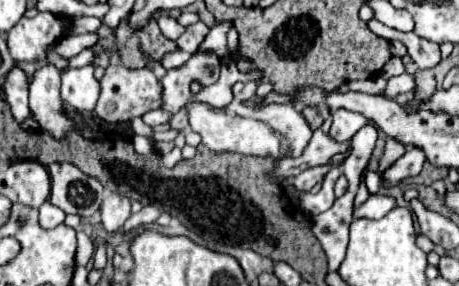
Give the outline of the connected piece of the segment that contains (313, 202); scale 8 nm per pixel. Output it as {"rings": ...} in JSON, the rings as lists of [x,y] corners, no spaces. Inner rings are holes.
{"rings":[[[331,168],[323,180],[323,188],[319,194],[311,194],[311,192],[305,192],[301,194],[301,208],[309,214],[309,216],[317,216],[321,212],[325,212],[327,208],[333,206],[333,184],[335,180],[341,176],[341,170],[337,168]]]}

